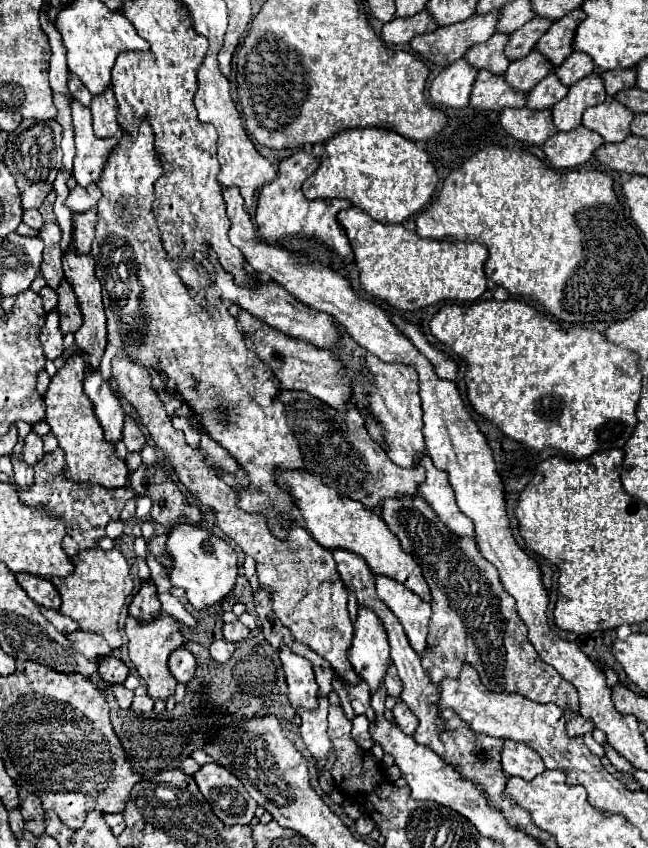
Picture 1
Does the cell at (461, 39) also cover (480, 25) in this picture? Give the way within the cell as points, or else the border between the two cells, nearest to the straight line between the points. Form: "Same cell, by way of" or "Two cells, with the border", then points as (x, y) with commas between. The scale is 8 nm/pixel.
Same cell, by way of (470, 32)

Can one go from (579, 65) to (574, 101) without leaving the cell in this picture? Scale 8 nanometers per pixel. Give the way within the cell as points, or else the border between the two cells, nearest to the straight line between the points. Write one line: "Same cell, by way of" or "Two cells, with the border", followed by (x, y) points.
Two cells, with the border (569, 88), (579, 82), (579, 80), (583, 80), (589, 74), (597, 71)

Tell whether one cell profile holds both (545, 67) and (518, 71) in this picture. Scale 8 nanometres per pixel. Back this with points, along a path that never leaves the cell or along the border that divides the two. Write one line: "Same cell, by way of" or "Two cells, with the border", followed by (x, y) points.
Same cell, by way of (531, 68), (522, 68)

